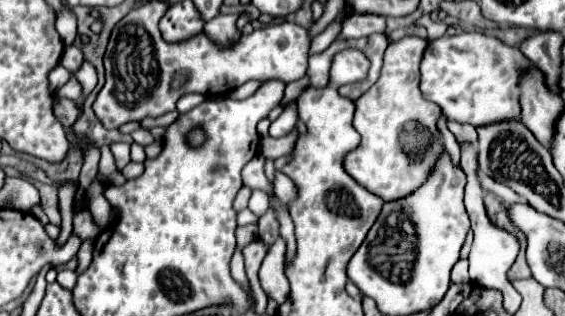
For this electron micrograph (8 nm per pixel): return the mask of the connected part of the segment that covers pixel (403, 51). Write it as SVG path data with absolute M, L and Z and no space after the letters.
M403 37L399 41L391 41L385 51L379 81L353 101L353 127L361 135L361 143L349 151L343 167L359 185L383 201L395 201L415 191L427 179L443 151L441 133L435 127L437 119L441 117L441 109L423 99L419 91L419 63L425 49L427 39L421 37Z

